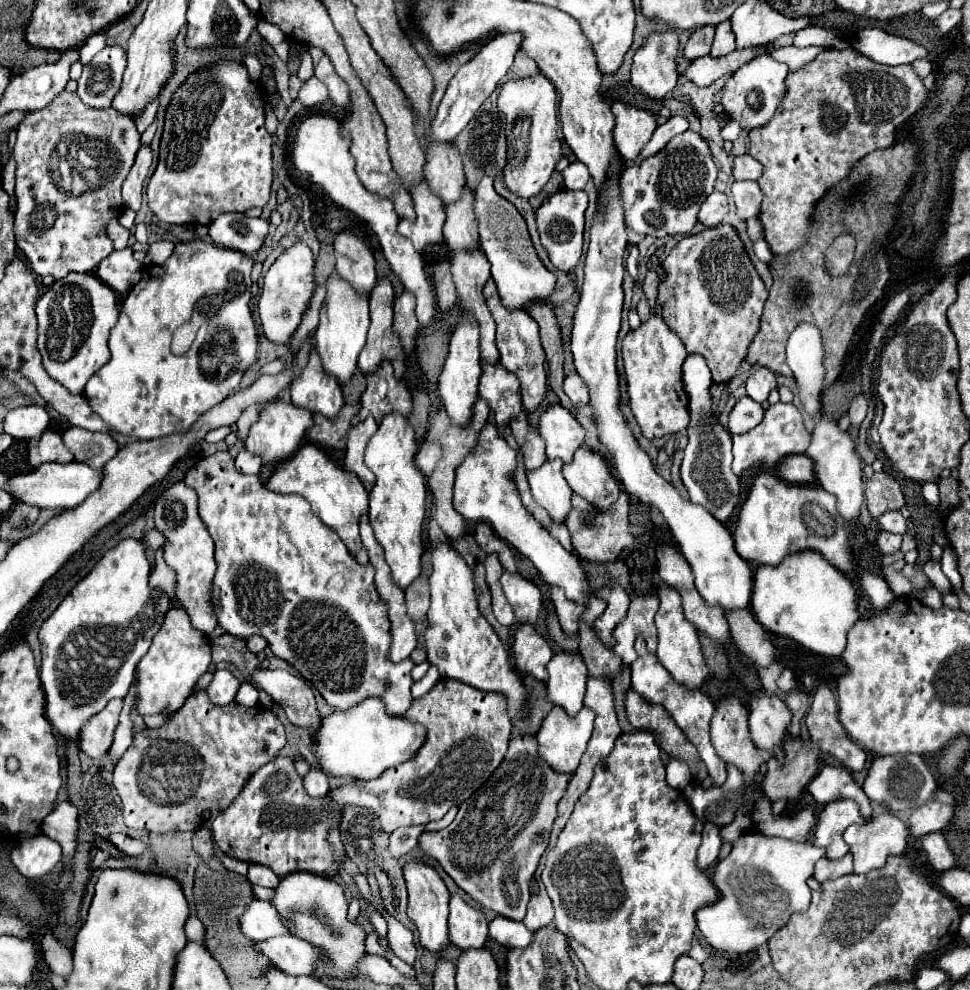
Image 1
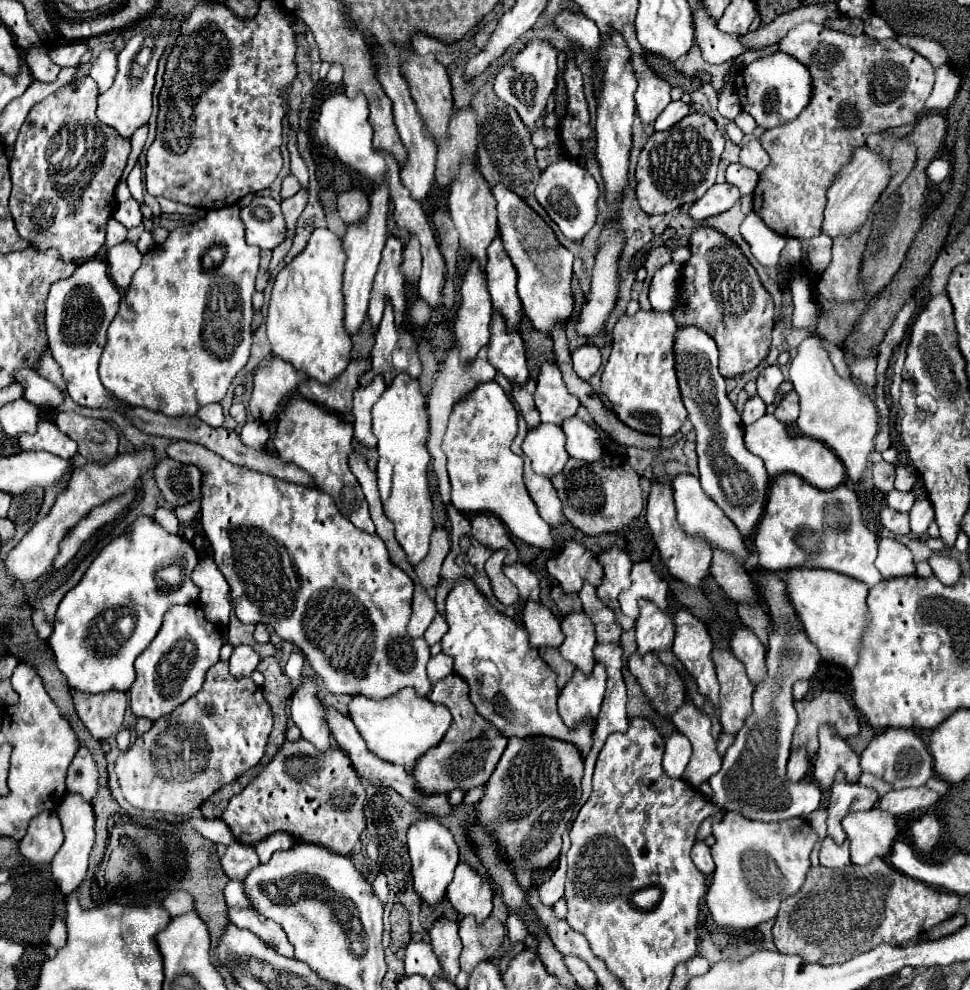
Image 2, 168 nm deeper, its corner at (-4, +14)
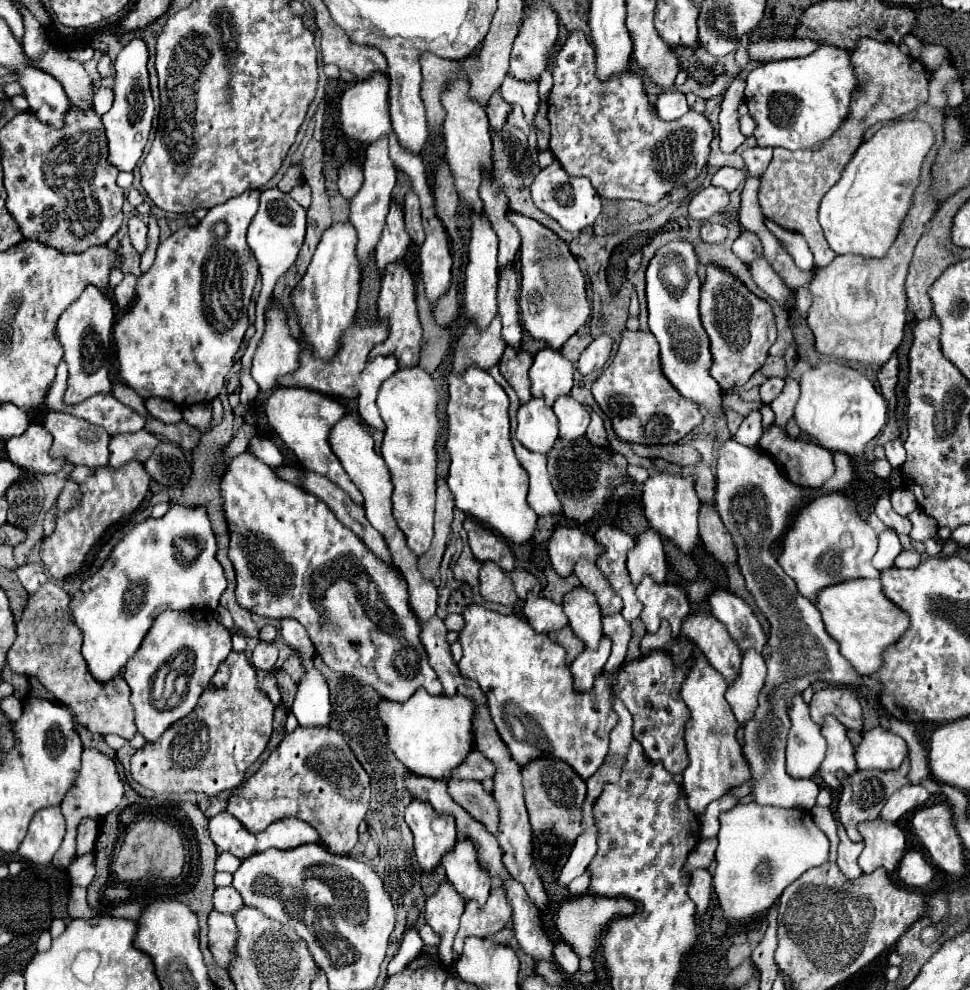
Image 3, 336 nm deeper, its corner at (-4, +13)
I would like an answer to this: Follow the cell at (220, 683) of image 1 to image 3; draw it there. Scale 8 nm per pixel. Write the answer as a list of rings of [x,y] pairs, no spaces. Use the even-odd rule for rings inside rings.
[[[258,642],[252,654],[252,664],[258,670],[272,670],[278,660],[278,648],[274,642]]]

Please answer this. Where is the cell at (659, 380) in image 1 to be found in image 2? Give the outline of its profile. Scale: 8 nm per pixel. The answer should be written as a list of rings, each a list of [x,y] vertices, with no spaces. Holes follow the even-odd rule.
[[[654,309],[638,311],[632,317],[620,317],[612,331],[614,345],[602,373],[602,393],[612,403],[612,411],[620,417],[620,421],[628,423],[636,431],[670,437],[686,419],[674,361],[676,331],[678,325],[674,317],[668,311]]]

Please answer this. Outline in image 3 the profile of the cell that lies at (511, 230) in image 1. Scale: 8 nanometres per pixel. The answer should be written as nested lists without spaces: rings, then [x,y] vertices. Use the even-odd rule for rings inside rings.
[[[508,212],[508,220],[512,220],[512,224],[518,228],[522,236],[520,246],[522,284],[518,298],[522,324],[536,340],[550,344],[552,350],[560,350],[568,342],[568,338],[574,336],[578,328],[586,324],[590,316],[586,280],[576,258],[570,254],[568,244],[560,240],[552,230],[516,212]]]

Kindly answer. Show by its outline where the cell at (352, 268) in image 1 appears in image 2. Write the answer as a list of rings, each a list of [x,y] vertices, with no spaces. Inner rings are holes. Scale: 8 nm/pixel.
[[[352,189],[338,197],[338,213],[346,225],[360,225],[368,211],[368,197],[358,189]]]

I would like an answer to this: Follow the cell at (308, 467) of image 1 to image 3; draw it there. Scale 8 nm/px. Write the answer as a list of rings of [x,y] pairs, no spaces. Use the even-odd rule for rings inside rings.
[[[278,388],[274,390],[266,400],[266,416],[270,426],[278,432],[278,436],[284,440],[284,444],[296,454],[300,460],[300,466],[304,466],[310,472],[322,474],[336,486],[340,486],[356,504],[362,504],[360,490],[352,484],[348,474],[342,470],[340,460],[332,454],[328,446],[328,430],[332,424],[336,424],[344,416],[344,406],[336,398],[328,398],[324,394],[316,394],[312,390],[288,390]]]

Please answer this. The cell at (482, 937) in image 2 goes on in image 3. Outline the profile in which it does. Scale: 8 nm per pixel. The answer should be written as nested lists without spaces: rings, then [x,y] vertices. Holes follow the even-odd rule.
[[[500,882],[490,892],[490,898],[484,906],[478,902],[466,902],[464,914],[460,918],[460,928],[454,938],[454,952],[460,954],[464,938],[468,936],[492,936],[498,930],[502,930],[512,916],[512,906],[506,896],[506,882]]]

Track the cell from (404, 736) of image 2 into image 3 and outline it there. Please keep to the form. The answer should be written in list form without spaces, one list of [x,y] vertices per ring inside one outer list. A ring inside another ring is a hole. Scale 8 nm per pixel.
[[[424,688],[408,702],[380,702],[380,720],[386,726],[388,748],[416,776],[448,780],[450,774],[474,750],[474,712],[476,706],[466,696],[432,696]]]

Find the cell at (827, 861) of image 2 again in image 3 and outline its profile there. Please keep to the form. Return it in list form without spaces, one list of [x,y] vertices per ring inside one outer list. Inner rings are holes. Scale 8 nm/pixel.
[[[838,824],[838,834],[840,834],[840,844],[838,844],[838,866],[842,874],[850,880],[858,878],[862,874],[858,866],[858,856],[864,850],[862,842],[852,842],[844,830],[842,824]]]

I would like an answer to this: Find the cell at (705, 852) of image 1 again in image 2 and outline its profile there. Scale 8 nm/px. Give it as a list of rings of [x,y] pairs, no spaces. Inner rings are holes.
[[[696,839],[694,847],[692,847],[692,861],[702,873],[712,873],[712,869],[714,869],[714,861],[710,857],[710,847],[700,839]]]

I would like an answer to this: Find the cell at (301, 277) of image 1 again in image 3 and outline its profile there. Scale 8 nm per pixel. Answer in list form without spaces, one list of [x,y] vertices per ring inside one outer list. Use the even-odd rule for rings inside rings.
[[[334,222],[334,226],[322,234],[302,282],[292,292],[292,304],[302,336],[306,336],[306,340],[314,346],[314,354],[322,360],[330,360],[336,354],[340,346],[340,334],[344,334],[356,316],[360,290],[360,262],[356,258],[356,242],[358,234],[350,222]]]

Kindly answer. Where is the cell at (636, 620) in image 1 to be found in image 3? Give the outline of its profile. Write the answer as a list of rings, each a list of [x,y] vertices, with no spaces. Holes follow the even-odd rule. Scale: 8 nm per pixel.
[[[648,528],[638,534],[634,546],[628,550],[628,570],[634,584],[640,584],[644,576],[656,582],[666,580],[666,556],[662,548],[662,538],[656,530]]]

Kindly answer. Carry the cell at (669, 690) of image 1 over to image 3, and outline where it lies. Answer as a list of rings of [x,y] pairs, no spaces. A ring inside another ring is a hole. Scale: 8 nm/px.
[[[646,576],[636,588],[636,596],[644,604],[640,618],[648,632],[656,632],[660,622],[668,620],[672,628],[672,636],[680,634],[682,620],[690,612],[688,596],[680,586],[668,582],[660,584]]]

